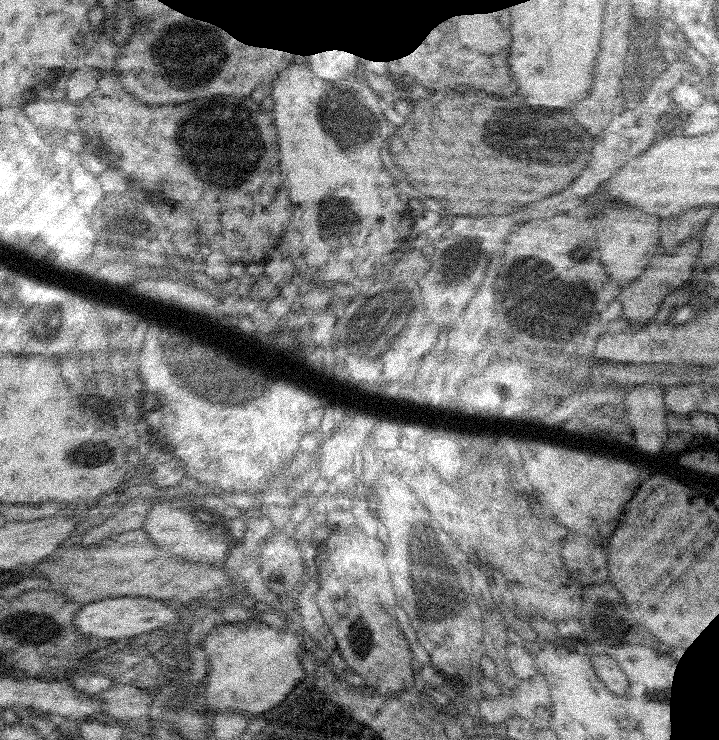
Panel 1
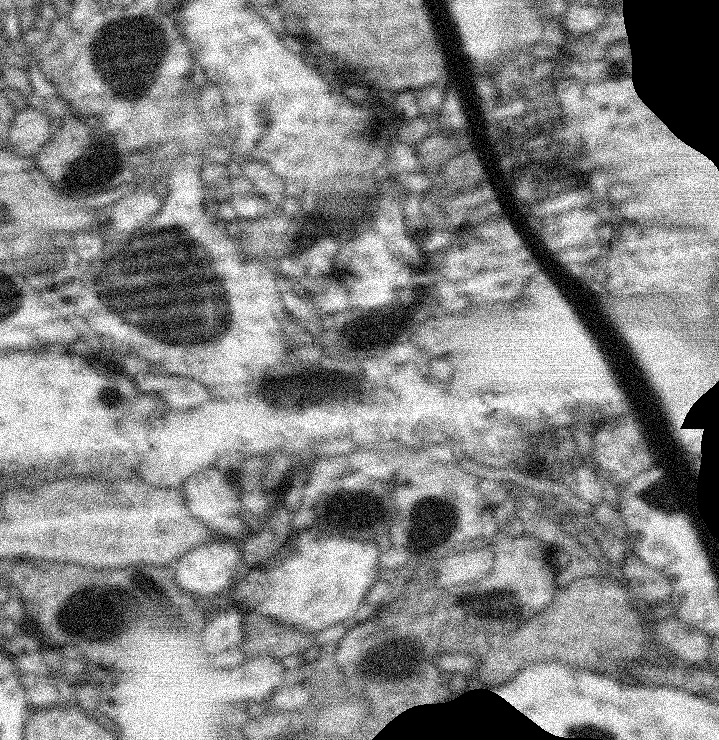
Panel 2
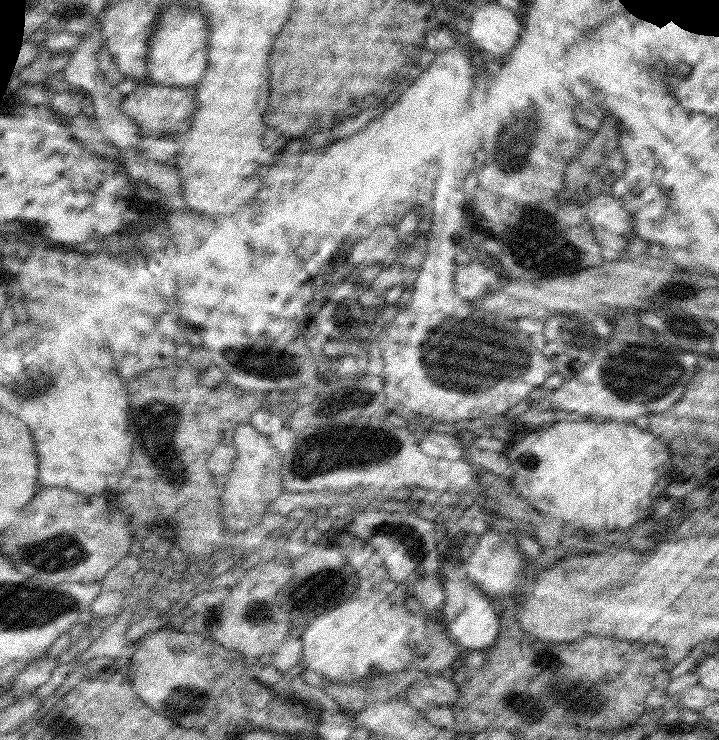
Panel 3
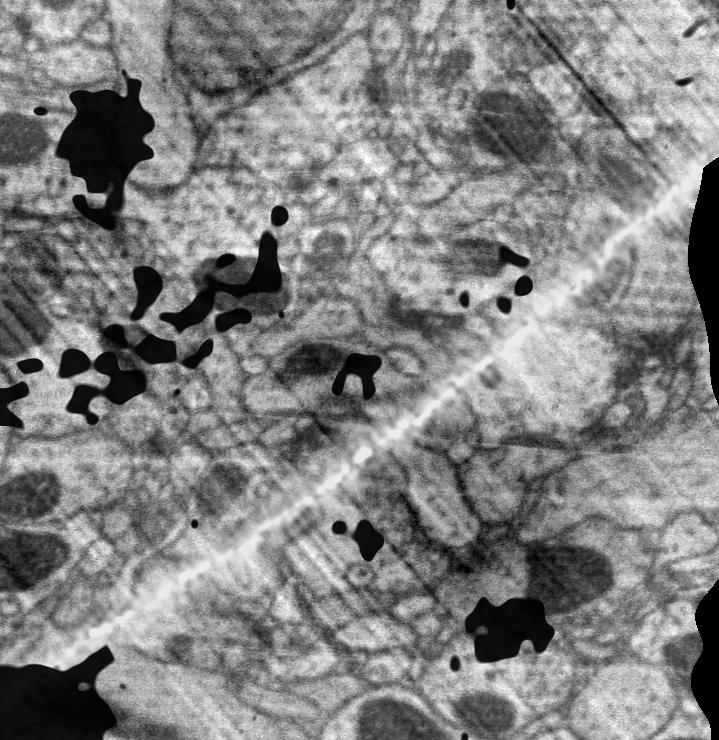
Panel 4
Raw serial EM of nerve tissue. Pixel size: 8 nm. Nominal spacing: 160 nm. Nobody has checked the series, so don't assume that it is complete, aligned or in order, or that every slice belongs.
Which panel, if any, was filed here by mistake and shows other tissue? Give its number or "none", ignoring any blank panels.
none

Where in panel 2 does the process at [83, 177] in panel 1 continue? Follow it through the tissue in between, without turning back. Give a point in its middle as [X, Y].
[30, 133]

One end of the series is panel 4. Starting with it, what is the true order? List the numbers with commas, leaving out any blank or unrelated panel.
4, 3, 2, 1

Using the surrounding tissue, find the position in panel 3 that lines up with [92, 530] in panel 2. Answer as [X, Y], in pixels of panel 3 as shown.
[586, 618]

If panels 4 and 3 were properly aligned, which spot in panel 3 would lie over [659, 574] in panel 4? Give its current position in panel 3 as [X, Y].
[666, 689]

